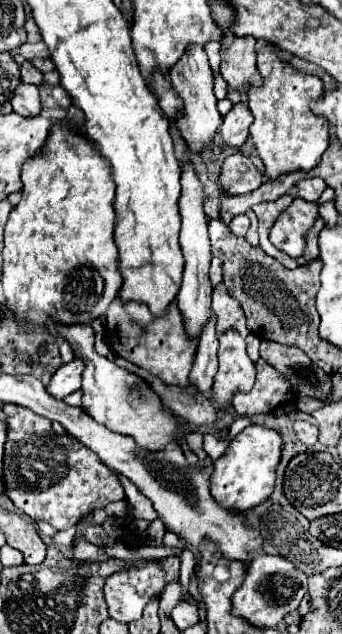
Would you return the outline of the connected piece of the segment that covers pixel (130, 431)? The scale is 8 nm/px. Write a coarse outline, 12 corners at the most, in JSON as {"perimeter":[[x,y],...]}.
{"perimeter":[[56,330],[84,360],[82,408],[148,452],[192,432],[138,374]]}

